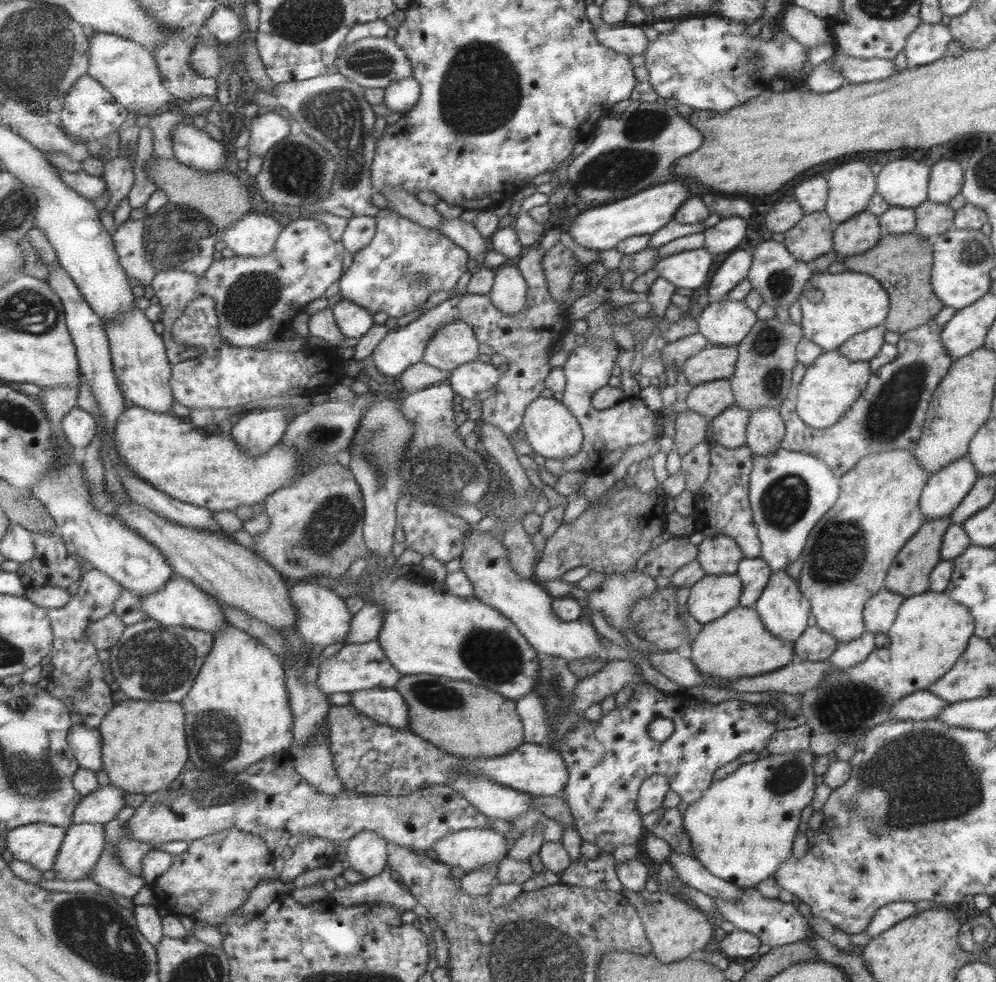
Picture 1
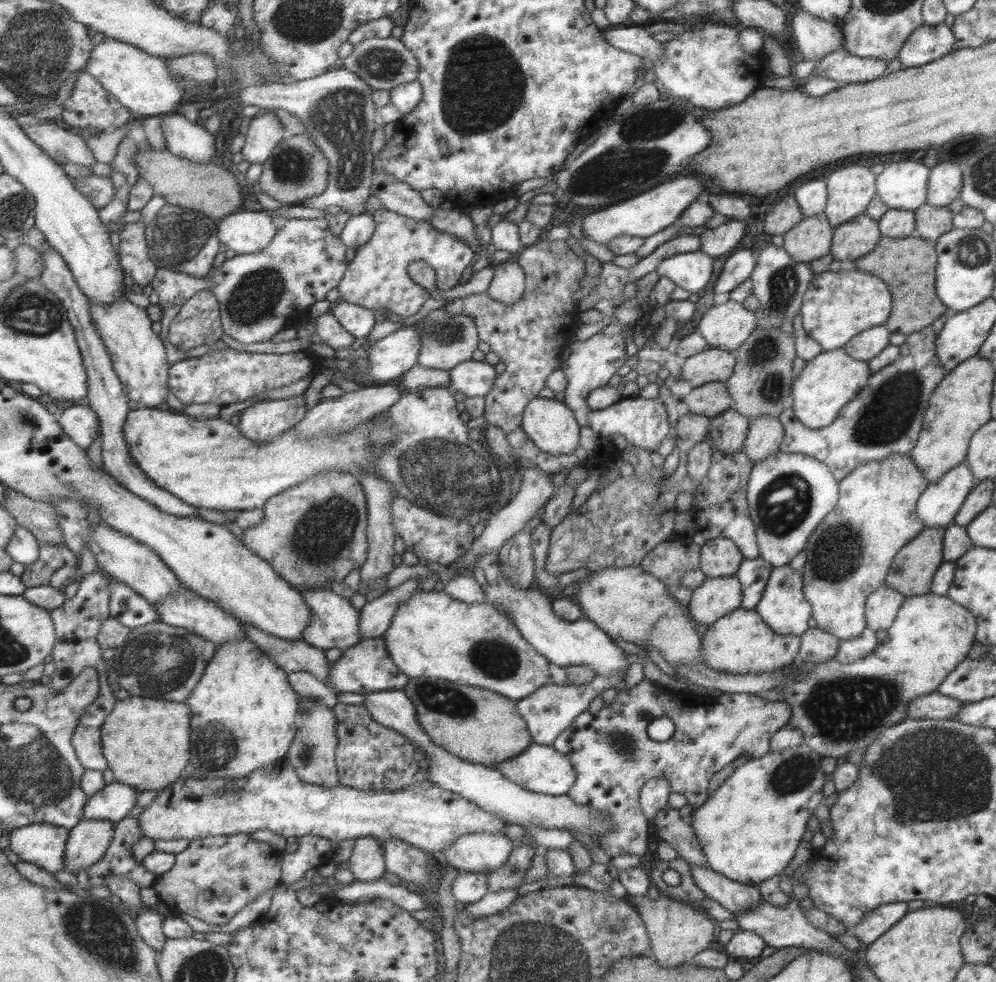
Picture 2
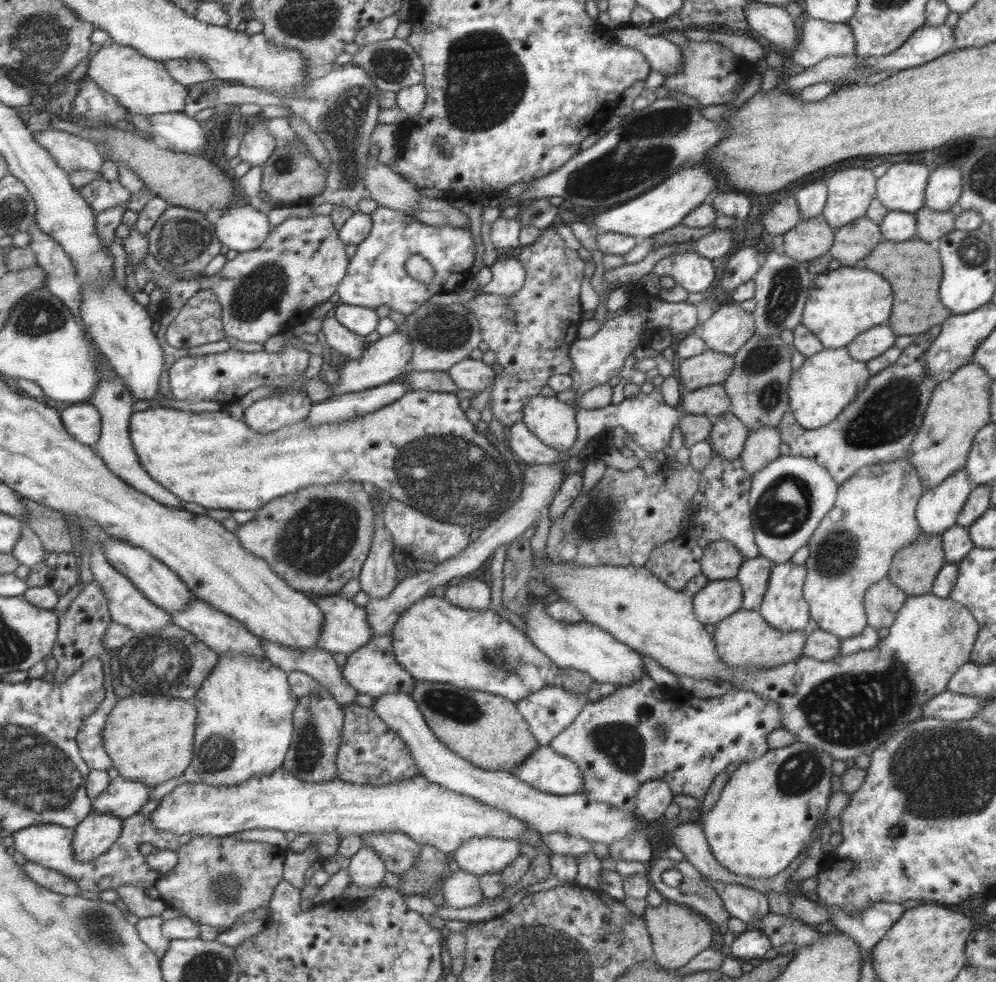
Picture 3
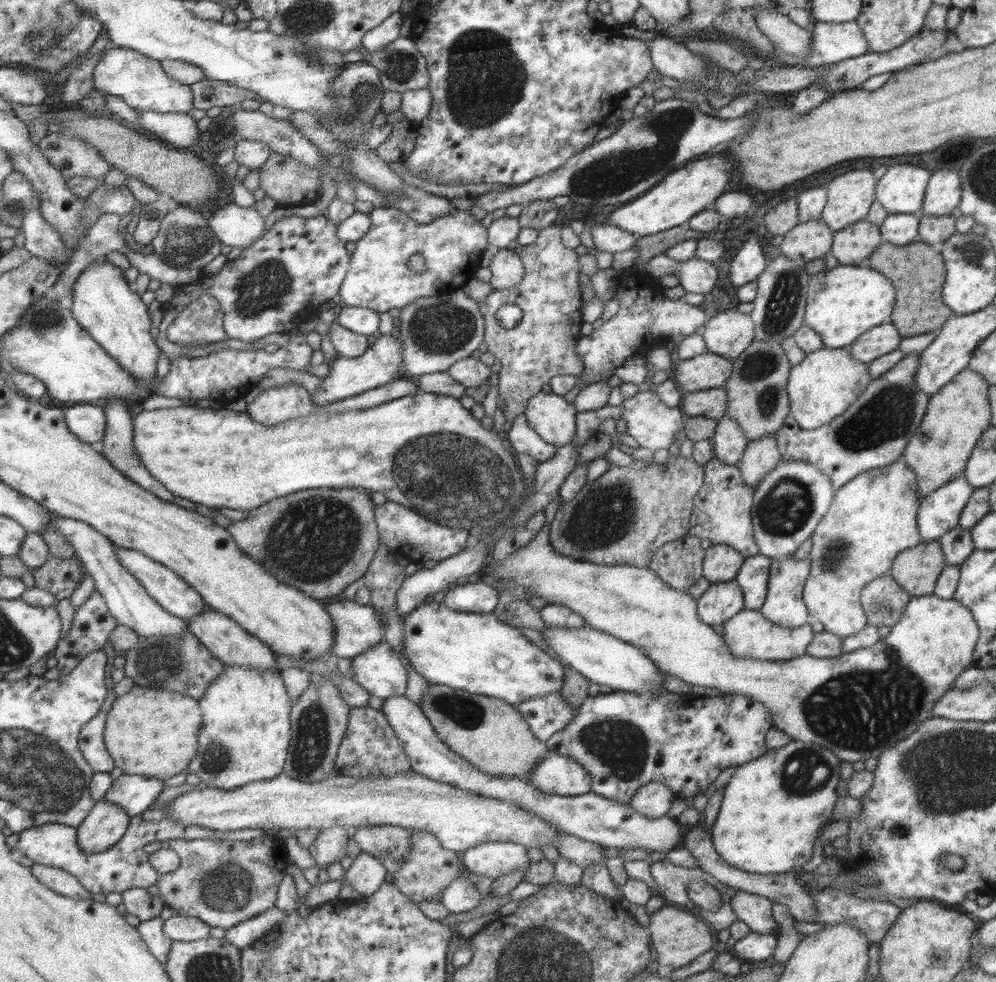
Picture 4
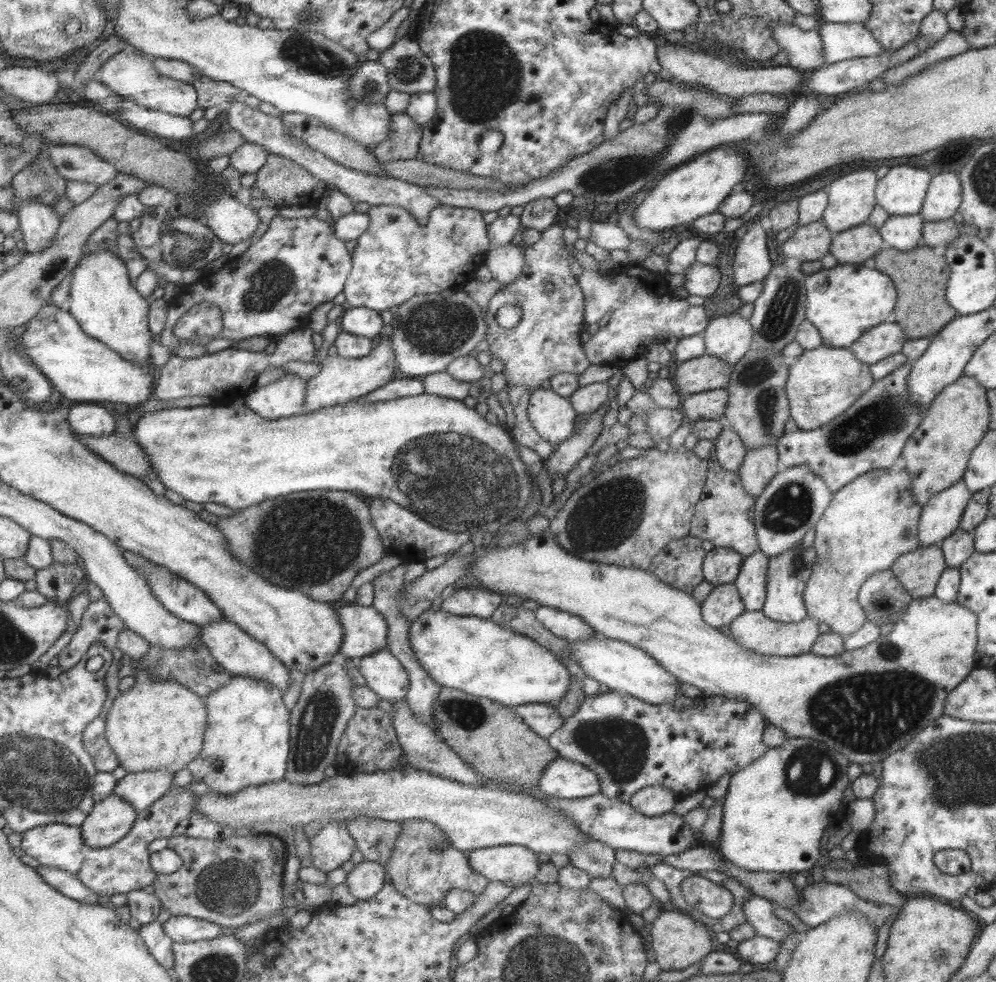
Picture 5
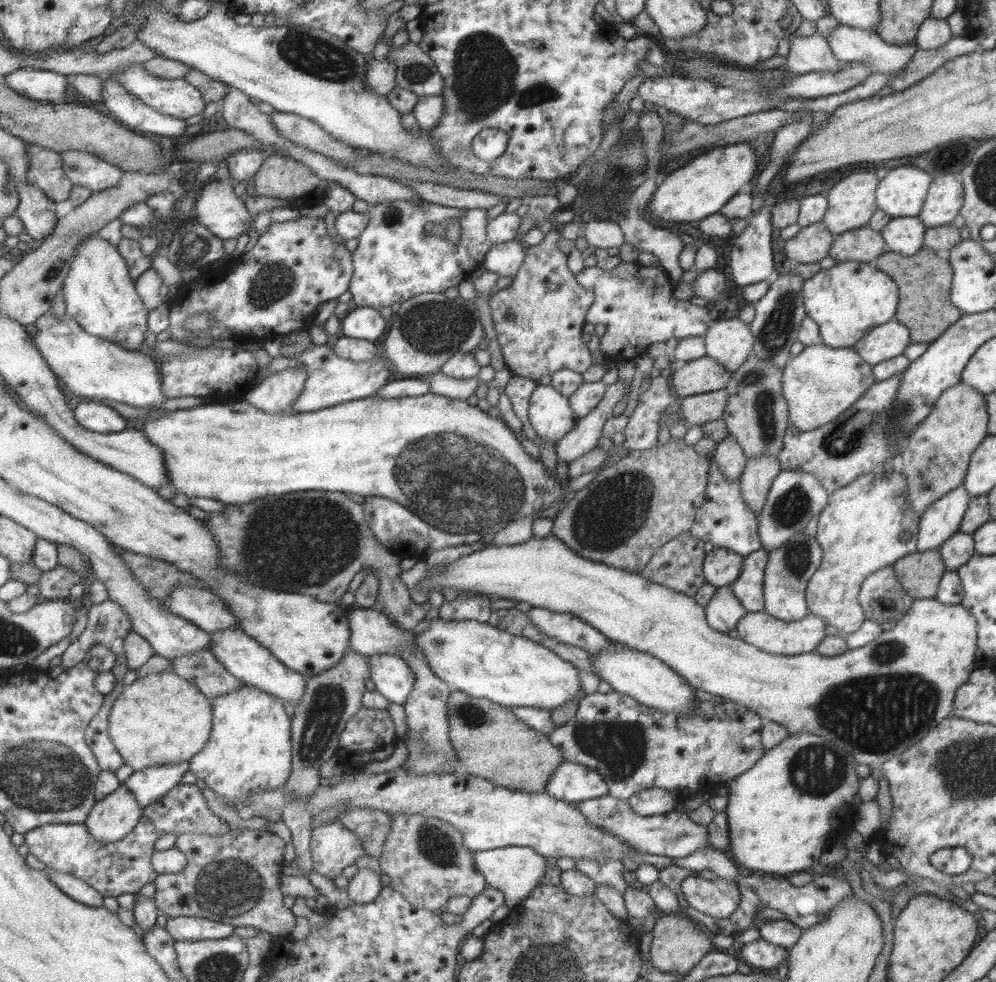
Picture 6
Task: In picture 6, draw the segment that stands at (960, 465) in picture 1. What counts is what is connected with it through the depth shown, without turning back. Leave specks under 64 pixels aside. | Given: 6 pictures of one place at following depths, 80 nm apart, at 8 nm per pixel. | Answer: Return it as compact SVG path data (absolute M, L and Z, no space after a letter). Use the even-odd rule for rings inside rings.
M960 485L927 506L918 524L916 551L938 549L947 538L959 531L970 498Z

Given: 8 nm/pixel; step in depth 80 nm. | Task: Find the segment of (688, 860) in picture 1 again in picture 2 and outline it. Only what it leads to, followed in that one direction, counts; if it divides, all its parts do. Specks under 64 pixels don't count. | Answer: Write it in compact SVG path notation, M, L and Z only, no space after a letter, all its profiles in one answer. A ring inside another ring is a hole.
M689 865L689 874L694 885L704 892L704 896L715 900L733 914L754 909L763 901L756 885L733 882L714 870Z

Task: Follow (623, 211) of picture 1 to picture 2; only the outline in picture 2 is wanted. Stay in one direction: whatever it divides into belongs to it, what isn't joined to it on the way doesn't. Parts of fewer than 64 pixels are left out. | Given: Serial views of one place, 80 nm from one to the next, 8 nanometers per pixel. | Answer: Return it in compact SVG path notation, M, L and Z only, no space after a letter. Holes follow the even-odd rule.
M675 176L669 182L663 182L659 186L654 186L651 190L646 190L637 194L629 200L610 205L596 212L588 213L581 220L581 234L585 238L590 238L597 244L605 245L609 238L617 236L640 236L647 238L651 234L659 232L662 228L675 223L676 218L696 200L701 192L701 184L691 178L691 176Z

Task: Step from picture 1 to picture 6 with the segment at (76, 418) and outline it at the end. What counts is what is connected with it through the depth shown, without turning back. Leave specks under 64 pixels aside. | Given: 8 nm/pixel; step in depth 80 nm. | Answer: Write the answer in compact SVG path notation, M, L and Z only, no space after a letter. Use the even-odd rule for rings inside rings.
M81 400L74 413L87 430L111 433L129 427L129 422L117 410L97 400Z

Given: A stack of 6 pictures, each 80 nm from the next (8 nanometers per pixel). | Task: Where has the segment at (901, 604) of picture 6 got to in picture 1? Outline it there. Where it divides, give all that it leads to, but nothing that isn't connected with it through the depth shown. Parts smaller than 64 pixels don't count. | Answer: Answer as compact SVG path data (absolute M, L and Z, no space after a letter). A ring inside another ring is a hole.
M885 588L878 590L871 598L866 600L863 607L862 618L864 631L877 634L886 633L897 617L897 610L904 596Z

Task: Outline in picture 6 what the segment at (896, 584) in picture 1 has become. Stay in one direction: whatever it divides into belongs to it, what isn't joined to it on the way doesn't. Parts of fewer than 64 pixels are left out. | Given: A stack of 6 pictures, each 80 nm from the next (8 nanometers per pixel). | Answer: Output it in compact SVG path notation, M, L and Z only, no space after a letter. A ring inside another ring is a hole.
M938 549L913 552L892 564L895 578L914 598L934 598L941 575L947 570Z

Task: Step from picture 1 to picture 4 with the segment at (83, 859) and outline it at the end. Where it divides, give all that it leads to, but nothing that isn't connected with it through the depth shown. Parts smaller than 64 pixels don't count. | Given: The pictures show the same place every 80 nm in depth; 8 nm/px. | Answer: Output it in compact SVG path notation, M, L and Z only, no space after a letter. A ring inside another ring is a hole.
M106 799L98 801L89 816L83 821L83 824L76 828L78 830L78 845L87 854L105 852L124 837L124 834L128 831L131 819L132 817L117 802L109 802Z

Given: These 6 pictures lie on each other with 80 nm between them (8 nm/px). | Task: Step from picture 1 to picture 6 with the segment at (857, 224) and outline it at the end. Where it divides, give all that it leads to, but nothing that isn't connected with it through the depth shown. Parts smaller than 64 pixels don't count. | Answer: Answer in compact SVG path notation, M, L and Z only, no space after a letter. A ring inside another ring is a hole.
M865 226L834 235L828 256L835 263L859 261L870 264L885 249L880 232Z

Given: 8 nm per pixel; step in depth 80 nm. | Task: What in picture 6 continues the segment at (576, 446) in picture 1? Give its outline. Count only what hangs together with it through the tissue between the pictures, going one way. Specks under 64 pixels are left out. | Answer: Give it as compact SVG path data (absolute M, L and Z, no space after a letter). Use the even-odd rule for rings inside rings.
M537 384L530 394L528 419L538 437L556 443L574 427L577 417L567 397L561 396L550 384Z

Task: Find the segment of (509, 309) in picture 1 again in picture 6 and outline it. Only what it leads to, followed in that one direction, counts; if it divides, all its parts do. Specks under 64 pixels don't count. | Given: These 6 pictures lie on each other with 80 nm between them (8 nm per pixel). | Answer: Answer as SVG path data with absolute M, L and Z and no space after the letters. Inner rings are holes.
M518 239L492 243L485 253L482 266L497 276L514 276L524 259L525 246Z

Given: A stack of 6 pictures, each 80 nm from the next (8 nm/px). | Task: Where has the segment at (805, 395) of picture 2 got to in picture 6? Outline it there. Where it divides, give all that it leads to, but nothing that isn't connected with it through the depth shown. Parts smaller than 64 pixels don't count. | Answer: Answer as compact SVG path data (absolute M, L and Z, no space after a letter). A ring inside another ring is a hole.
M823 343L805 346L782 369L782 395L788 408L788 420L799 430L807 432L831 422L847 410L873 383L872 365L867 364L852 348L835 348Z

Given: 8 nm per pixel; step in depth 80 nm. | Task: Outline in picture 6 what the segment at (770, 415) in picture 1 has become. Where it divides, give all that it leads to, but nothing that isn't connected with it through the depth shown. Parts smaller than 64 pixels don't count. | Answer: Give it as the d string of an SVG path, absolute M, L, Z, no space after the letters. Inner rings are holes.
M761 455L746 459L738 482L741 499L745 501L745 506L749 508L749 512L753 512L755 518L761 512L771 482L777 477L779 471L780 466L775 457Z

